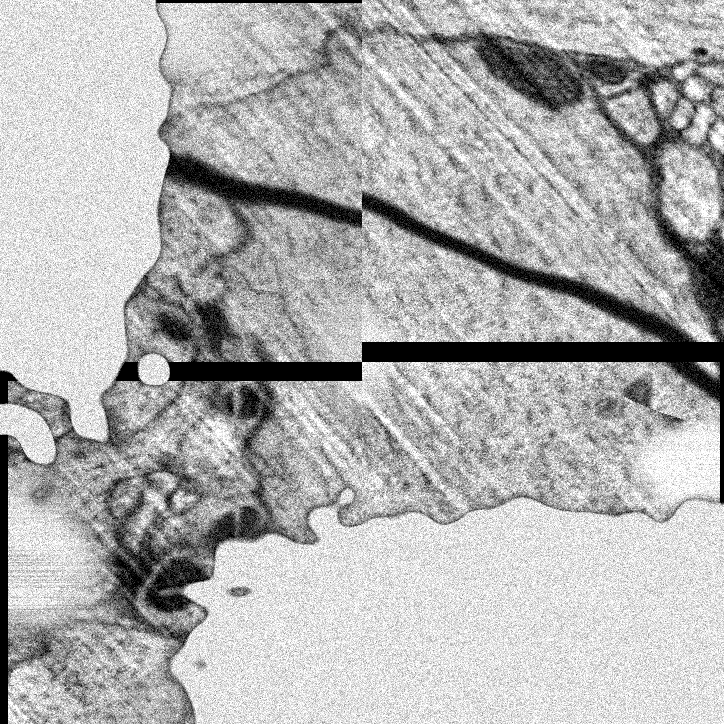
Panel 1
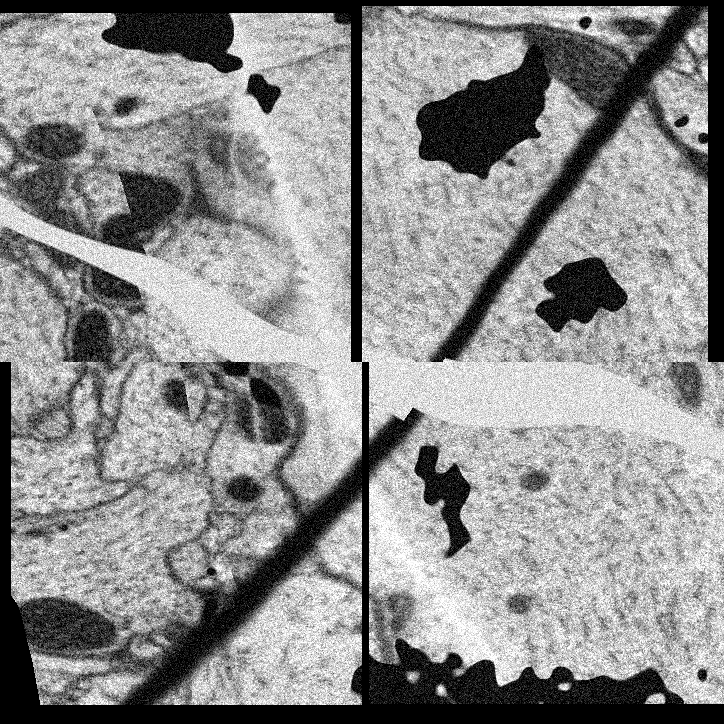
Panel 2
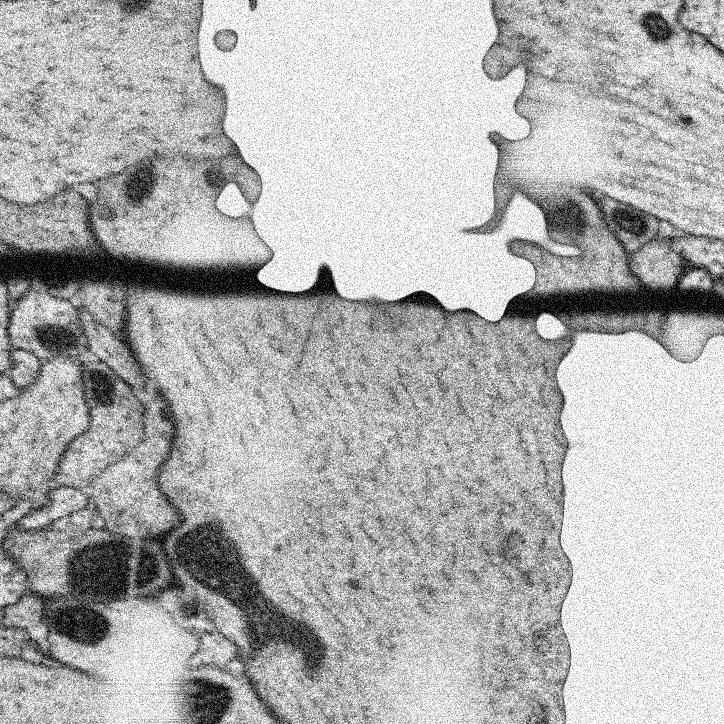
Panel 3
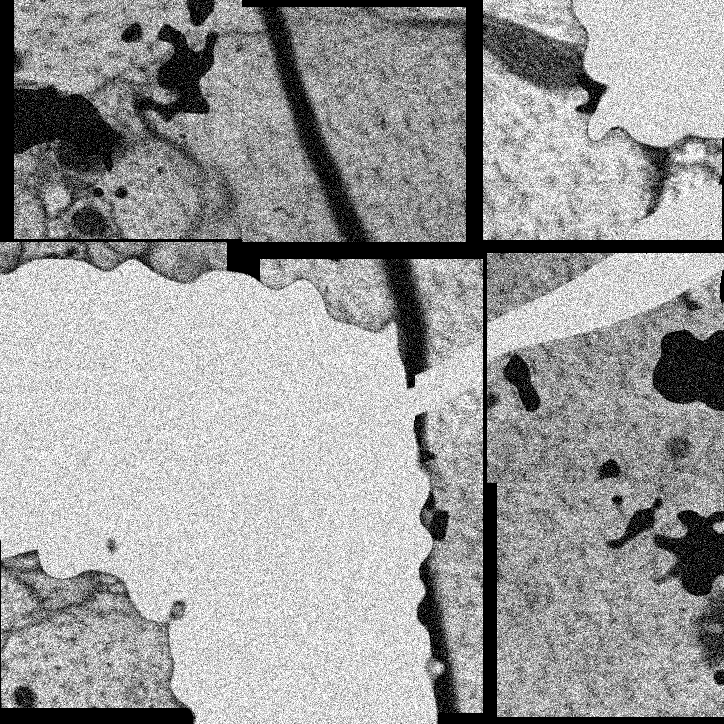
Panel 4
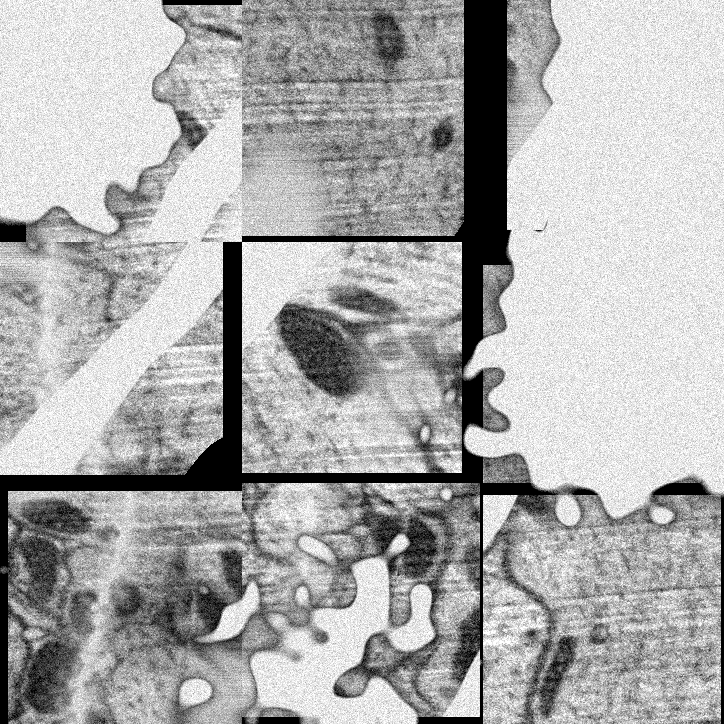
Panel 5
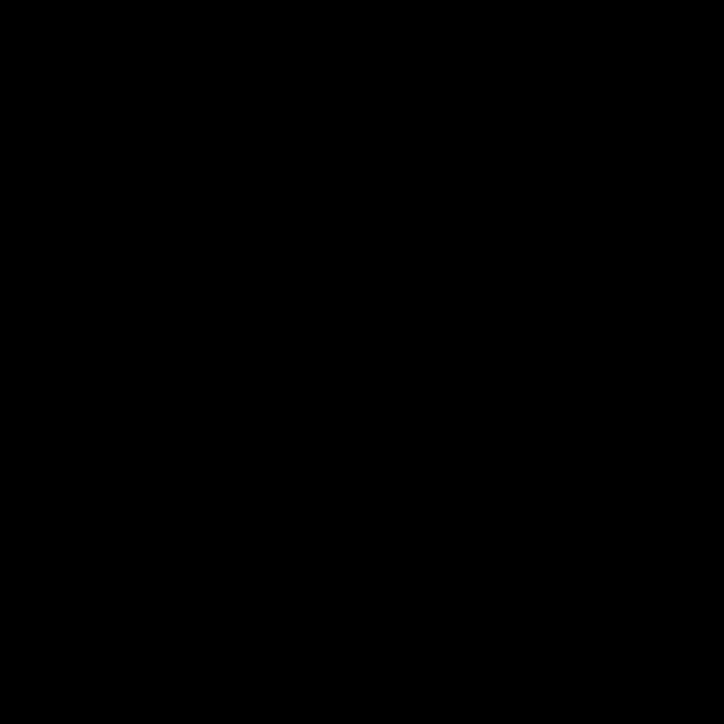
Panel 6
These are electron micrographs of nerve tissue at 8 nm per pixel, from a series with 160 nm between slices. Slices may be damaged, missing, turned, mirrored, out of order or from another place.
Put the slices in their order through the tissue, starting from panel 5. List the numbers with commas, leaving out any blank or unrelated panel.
5, 2, 1, 4, 3

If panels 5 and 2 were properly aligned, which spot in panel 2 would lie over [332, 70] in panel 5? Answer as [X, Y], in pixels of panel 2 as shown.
[633, 487]

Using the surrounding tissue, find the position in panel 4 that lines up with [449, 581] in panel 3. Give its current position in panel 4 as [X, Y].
[534, 508]

